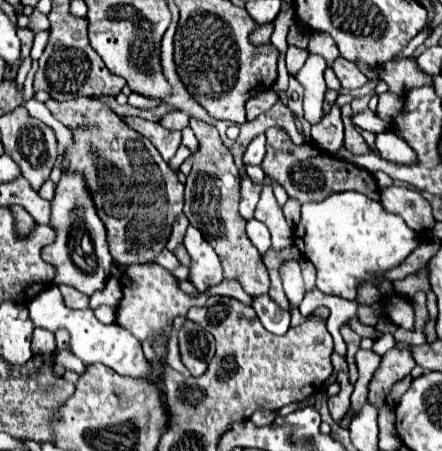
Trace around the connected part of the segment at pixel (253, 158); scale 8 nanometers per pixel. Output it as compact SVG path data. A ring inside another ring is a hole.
M260 134L250 142L250 146L244 154L244 162L246 164L262 164L264 156L266 156L266 136Z

